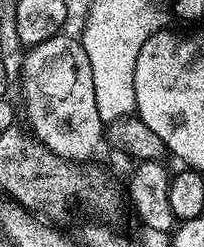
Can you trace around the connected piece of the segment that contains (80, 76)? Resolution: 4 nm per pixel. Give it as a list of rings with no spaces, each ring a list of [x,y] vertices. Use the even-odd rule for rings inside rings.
[[[65,35],[34,44],[22,55],[21,96],[25,99],[25,116],[32,135],[64,160],[85,162],[103,144],[103,122],[95,102],[95,84],[87,54],[80,39],[72,40]]]

